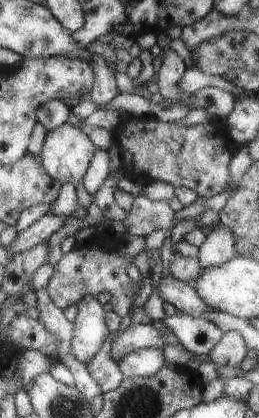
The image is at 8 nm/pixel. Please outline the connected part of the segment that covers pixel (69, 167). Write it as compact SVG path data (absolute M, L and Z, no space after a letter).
M65 122L46 134L41 151L44 164L51 177L63 184L79 183L98 150L83 130Z

